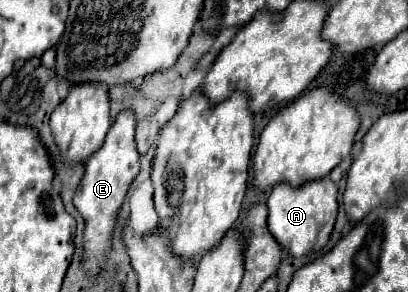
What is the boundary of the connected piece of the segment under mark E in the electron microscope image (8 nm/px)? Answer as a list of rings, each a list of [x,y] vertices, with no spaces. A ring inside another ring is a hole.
[[[126,108],[118,114],[114,124],[110,126],[106,140],[100,150],[96,150],[86,162],[84,162],[84,178],[74,194],[74,206],[86,220],[86,230],[84,230],[84,268],[90,276],[96,276],[100,266],[104,264],[104,254],[110,250],[110,234],[114,230],[114,220],[116,214],[124,202],[126,190],[134,176],[140,170],[140,154],[136,150],[134,142],[134,128],[136,128],[136,118],[134,110]]]

